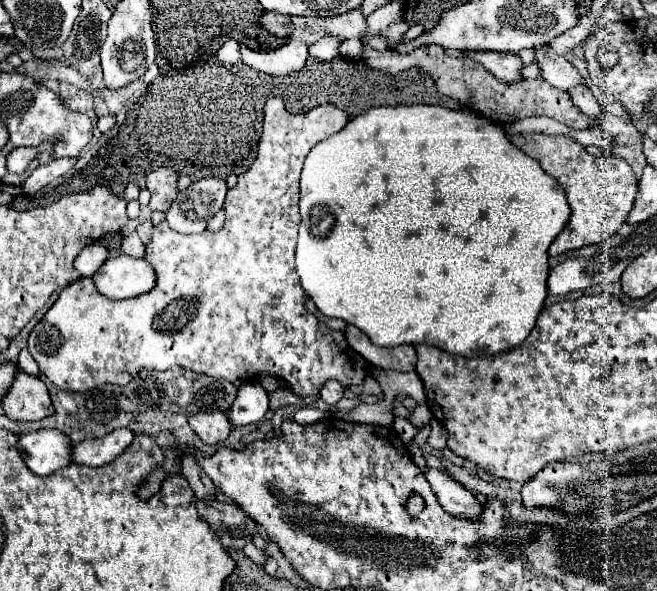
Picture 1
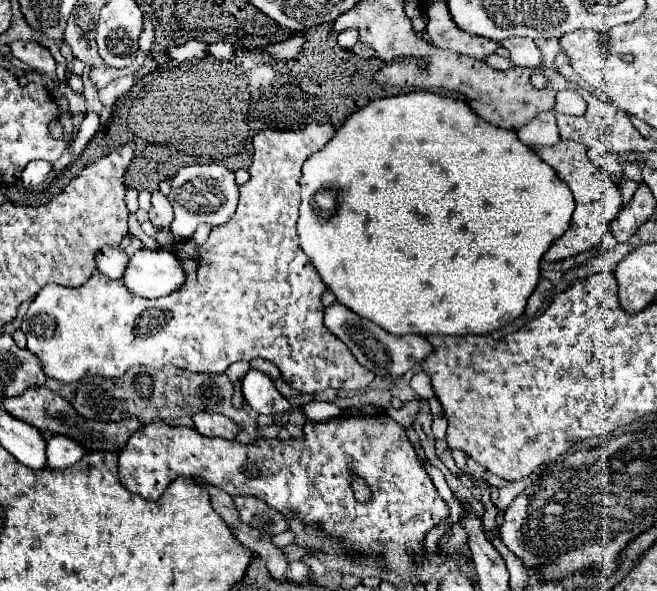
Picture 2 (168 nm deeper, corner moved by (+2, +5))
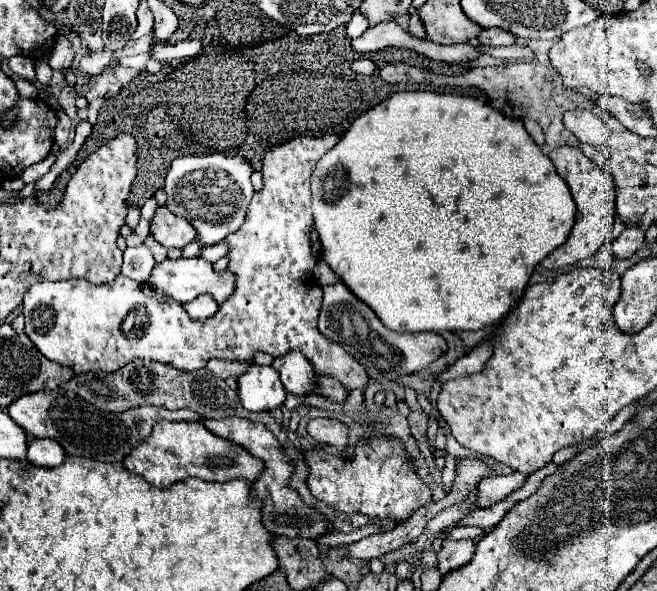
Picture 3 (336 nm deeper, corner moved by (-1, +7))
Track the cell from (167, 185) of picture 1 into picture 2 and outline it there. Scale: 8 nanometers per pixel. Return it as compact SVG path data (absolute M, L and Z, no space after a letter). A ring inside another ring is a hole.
M160 192L152 194L152 208L150 208L150 222L154 228L158 230L170 230L170 222L172 222L172 206L168 202L168 198Z

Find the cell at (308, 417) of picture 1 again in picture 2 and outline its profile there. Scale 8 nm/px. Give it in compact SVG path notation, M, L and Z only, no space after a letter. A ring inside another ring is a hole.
M250 370L242 378L242 394L244 400L258 414L278 414L290 410L288 400L276 390L274 382L260 370Z

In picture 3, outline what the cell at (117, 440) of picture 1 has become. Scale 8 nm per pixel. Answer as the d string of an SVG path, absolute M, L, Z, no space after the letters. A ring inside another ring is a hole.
M33 438L29 448L29 462L43 468L55 468L65 462L65 450L57 440Z

